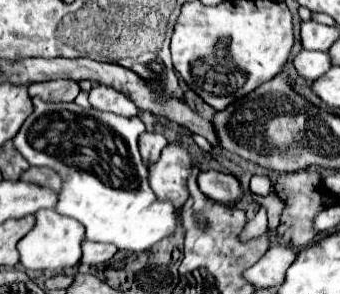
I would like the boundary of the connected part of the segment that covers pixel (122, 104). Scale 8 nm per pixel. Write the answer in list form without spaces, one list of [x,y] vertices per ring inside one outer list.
[[[94,85],[94,91],[90,93],[90,105],[98,111],[110,111],[124,117],[136,117],[140,115],[140,109],[128,99],[126,95],[120,95],[120,91],[104,85]]]

